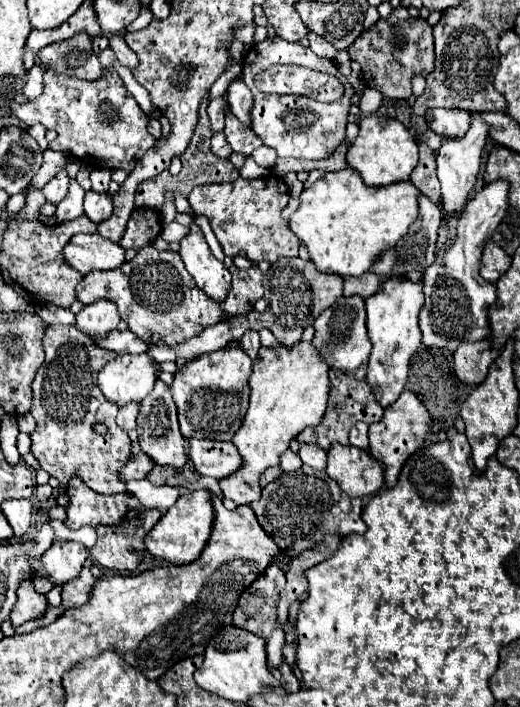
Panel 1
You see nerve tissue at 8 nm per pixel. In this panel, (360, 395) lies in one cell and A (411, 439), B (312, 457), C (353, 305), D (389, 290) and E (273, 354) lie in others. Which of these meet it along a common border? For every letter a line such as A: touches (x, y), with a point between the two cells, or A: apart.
A: touches (380, 419)
B: touches (315, 443)
C: touches (339, 369)
D: touches (373, 394)
E: touches (325, 409)

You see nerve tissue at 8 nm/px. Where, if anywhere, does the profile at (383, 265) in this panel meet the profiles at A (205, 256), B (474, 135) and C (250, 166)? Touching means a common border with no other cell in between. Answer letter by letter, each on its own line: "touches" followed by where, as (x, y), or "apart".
A: apart
B: touches (442, 211)
C: apart

